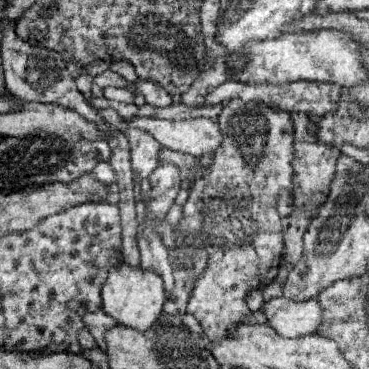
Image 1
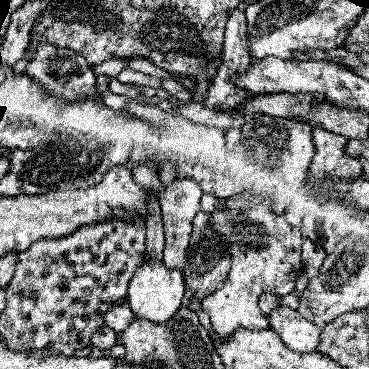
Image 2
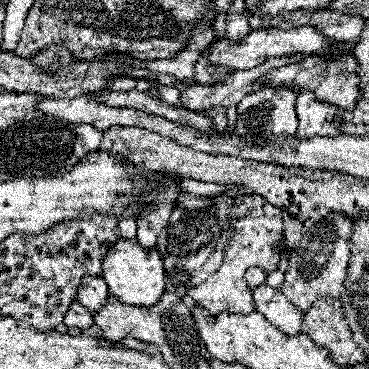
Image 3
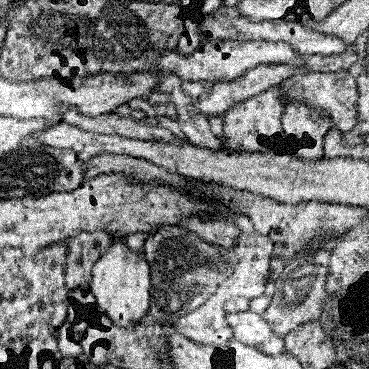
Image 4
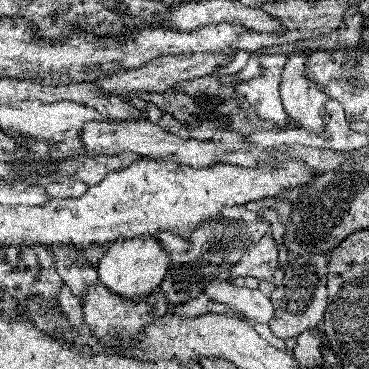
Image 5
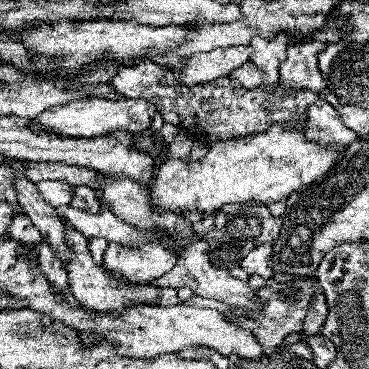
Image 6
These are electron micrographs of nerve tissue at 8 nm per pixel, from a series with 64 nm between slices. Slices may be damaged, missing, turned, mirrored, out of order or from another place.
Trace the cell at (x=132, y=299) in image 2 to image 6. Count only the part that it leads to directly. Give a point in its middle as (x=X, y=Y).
(x=138, y=268)

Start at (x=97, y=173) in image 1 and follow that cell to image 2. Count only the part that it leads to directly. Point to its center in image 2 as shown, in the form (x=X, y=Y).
(x=179, y=206)

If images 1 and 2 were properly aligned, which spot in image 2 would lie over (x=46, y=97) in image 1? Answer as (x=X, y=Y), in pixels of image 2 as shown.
(x=65, y=94)

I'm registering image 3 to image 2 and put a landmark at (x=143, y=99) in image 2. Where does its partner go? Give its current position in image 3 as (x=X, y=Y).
(x=130, y=92)

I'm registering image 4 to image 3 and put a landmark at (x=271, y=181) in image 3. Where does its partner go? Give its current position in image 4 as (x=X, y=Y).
(x=262, y=213)

